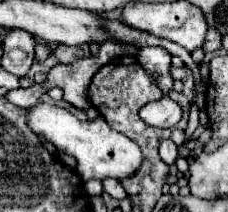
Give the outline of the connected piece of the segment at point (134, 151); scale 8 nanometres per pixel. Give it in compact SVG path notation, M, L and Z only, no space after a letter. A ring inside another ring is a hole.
M38 102L32 108L26 108L26 124L30 130L34 130L36 136L46 138L56 146L56 150L62 150L64 154L70 154L76 158L76 172L80 178L86 180L104 180L104 178L116 178L122 180L124 176L134 174L142 162L142 152L136 142L126 138L124 134L118 134L112 130L102 116L98 116L94 122L80 122L74 114L60 106L52 106L46 102Z

